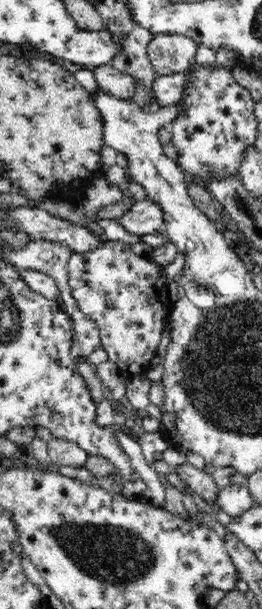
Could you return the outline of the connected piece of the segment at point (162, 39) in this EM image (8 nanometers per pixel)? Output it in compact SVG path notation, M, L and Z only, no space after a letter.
M152 34L146 42L147 60L158 77L186 73L196 63L196 43L187 36Z

